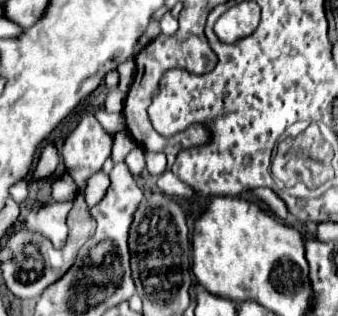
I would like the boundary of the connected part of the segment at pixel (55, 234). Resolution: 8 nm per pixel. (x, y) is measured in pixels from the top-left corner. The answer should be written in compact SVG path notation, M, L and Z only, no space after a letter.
M51 202L43 208L33 208L27 216L27 230L49 238L55 248L63 248L67 240L67 214L73 202Z

